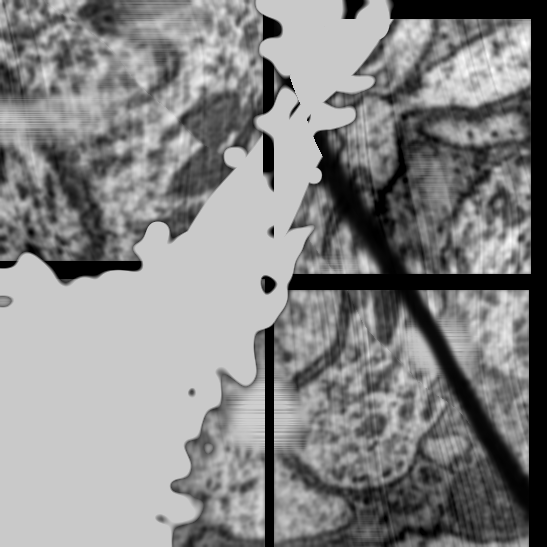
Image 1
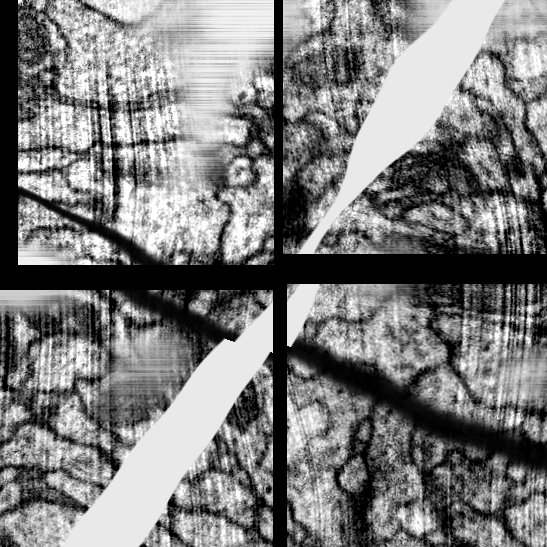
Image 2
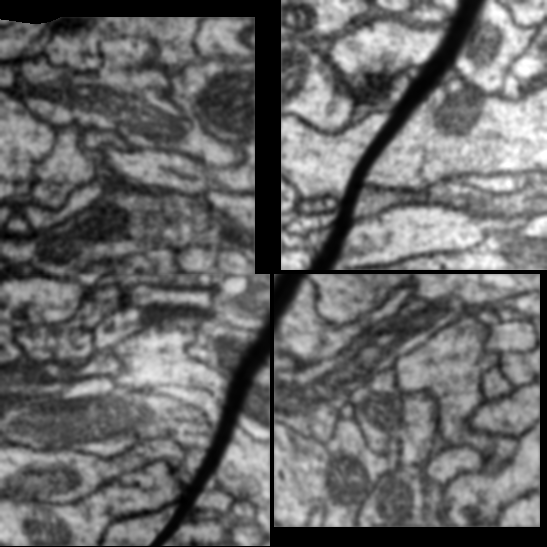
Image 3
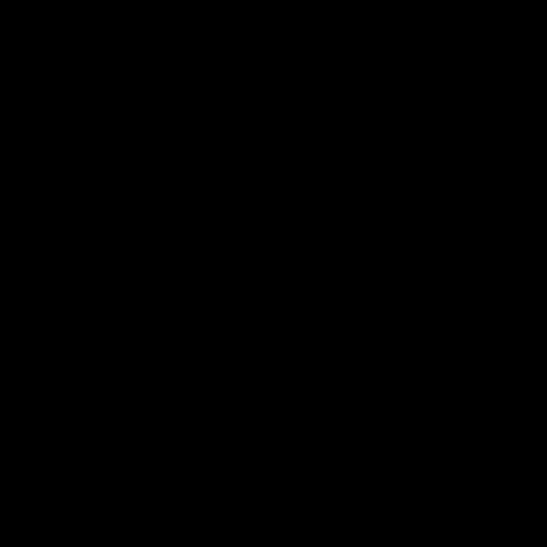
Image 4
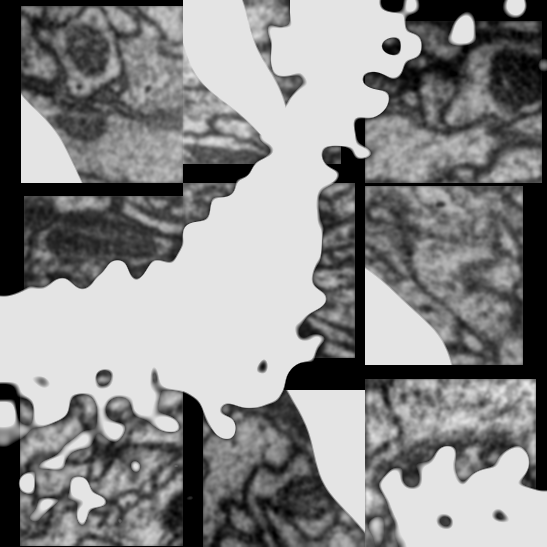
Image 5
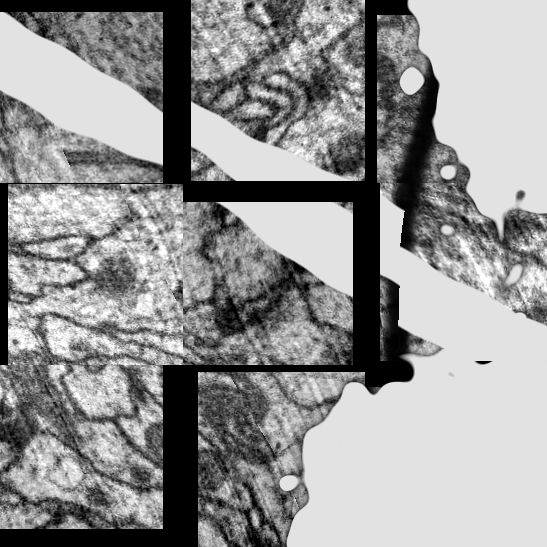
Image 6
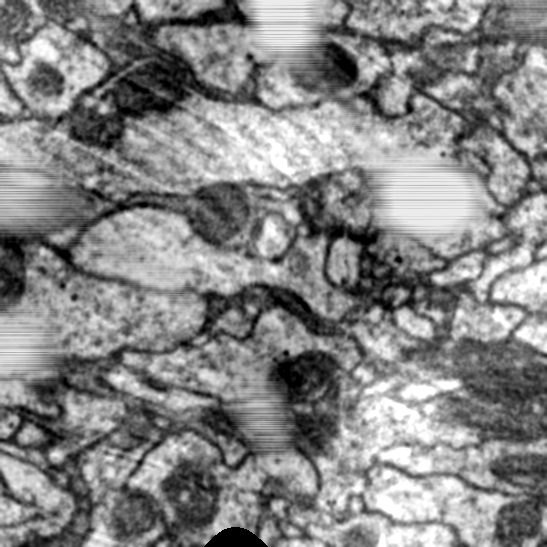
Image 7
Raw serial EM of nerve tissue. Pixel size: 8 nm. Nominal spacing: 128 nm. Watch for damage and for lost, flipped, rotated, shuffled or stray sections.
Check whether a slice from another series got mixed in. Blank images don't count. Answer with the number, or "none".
1

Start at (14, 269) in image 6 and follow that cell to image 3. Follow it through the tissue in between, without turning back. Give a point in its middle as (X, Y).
(400, 233)

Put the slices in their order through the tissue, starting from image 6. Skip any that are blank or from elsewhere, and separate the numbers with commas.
6, 2, 5, 3, 7

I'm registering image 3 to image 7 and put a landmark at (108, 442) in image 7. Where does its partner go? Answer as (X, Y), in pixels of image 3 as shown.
(411, 412)

